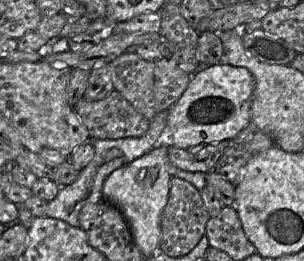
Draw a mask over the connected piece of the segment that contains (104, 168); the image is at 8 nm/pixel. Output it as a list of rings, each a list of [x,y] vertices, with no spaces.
[[[169,110],[158,113],[151,120],[148,131],[141,137],[119,138],[116,140],[91,139],[95,148],[95,156],[92,161],[81,171],[79,178],[71,185],[61,187],[56,198],[48,202],[48,208],[44,217],[60,219],[73,227],[80,227],[79,214],[88,203],[102,200],[103,185],[108,176],[115,170],[133,162],[148,153],[159,138],[167,130],[167,118]]]

